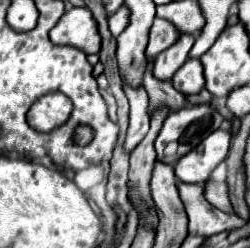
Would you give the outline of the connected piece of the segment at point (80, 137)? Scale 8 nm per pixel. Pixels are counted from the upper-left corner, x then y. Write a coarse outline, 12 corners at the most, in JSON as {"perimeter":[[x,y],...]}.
{"perimeter":[[79,126],[75,131],[75,143],[85,146],[92,140],[93,129]]}

